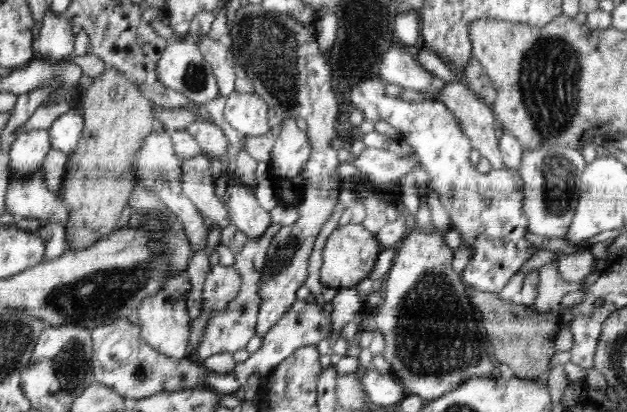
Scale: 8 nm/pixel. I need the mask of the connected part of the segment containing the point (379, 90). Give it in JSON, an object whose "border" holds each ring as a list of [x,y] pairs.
{"border":[[[379,74],[359,82],[351,89],[350,106],[361,110],[365,120],[369,122],[377,123],[382,120],[389,123],[403,136],[400,147],[413,153],[422,168],[427,171],[430,176],[430,188],[439,193],[439,200],[451,218],[451,228],[458,230],[463,242],[473,248],[474,254],[461,273],[462,281],[468,289],[501,292],[511,277],[527,262],[527,259],[539,250],[539,239],[536,239],[535,244],[532,245],[529,245],[525,239],[525,234],[529,232],[529,222],[523,208],[524,194],[521,175],[515,168],[509,166],[500,166],[500,170],[491,170],[486,175],[479,173],[470,161],[470,154],[473,151],[471,141],[465,136],[451,110],[437,100],[408,102],[400,97],[387,96],[385,85],[385,80]]]}

